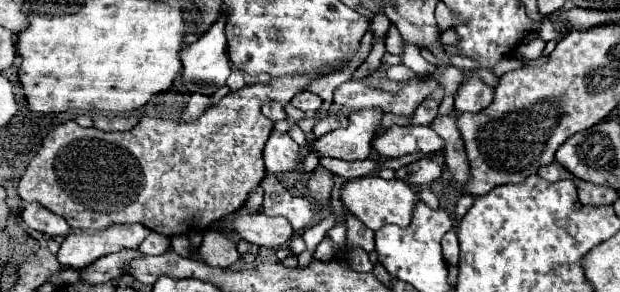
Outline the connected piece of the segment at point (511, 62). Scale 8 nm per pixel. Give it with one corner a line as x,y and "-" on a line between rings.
505,57
499,61
494,67
493,72
501,77
503,74
515,70
521,66
524,66
524,63
514,57

